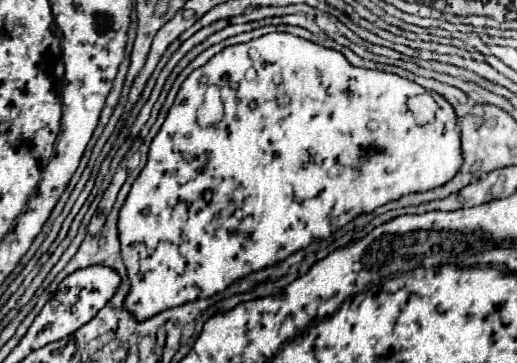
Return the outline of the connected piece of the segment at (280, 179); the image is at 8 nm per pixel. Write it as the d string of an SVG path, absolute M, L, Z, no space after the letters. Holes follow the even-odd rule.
M274 32L266 34L258 40L250 40L246 44L236 44L224 48L220 54L216 54L212 60L208 60L204 66L196 68L180 86L180 92L160 128L160 132L154 136L148 152L148 164L132 184L132 190L120 210L118 218L118 236L122 244L122 260L128 268L128 280L132 284L132 292L128 294L128 300L124 300L124 306L138 318L146 320L148 316L154 316L156 312L186 304L188 300L196 300L200 296L214 296L216 292L222 292L228 288L234 280L272 266L292 252L306 248L316 238L326 238L334 230L348 224L356 214L372 212L376 206L382 206L390 200L398 200L404 194L410 192L424 192L430 188L436 188L440 184L446 184L460 168L460 130L456 124L456 114L452 106L438 96L436 92L426 92L422 86L404 80L396 74L386 74L378 70L366 70L352 66L340 52L318 46L310 40ZM210 86L220 88L220 98L224 104L224 114L220 120L208 120L200 122L202 114L200 108L204 104L206 90ZM418 94L430 94L436 102L434 118L432 122L420 124L414 116L414 112L408 108L408 100L412 100Z

